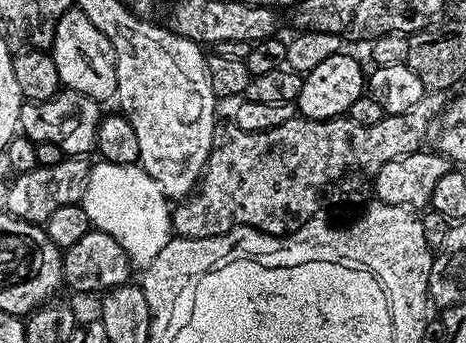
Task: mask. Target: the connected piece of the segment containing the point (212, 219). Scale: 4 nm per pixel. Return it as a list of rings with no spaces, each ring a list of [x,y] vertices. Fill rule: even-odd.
[[[424,93],[413,109],[403,115],[384,115],[377,125],[357,125],[349,117],[305,119],[296,117],[268,131],[246,131],[234,121],[216,122],[213,145],[198,187],[186,199],[176,202],[171,212],[171,230],[180,239],[200,239],[223,235],[235,227],[252,227],[270,235],[288,236],[320,214],[322,207],[339,203],[374,180],[377,169],[397,157],[420,150],[437,116],[445,106],[439,93]]]

